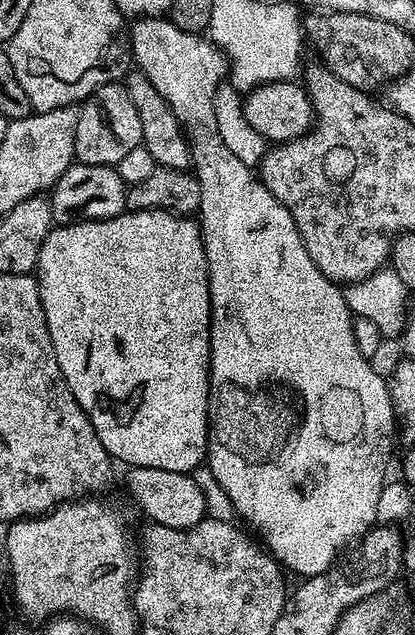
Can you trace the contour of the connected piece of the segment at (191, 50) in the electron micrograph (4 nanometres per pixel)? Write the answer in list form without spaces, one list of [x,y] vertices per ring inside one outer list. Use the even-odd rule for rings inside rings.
[[[141,16],[131,21],[130,56],[138,71],[146,78],[150,78],[150,86],[154,86],[154,90],[158,90],[158,94],[162,94],[162,98],[166,98],[166,102],[174,110],[174,114],[178,118],[181,128],[184,129],[184,135],[188,138],[194,175],[197,182],[200,183],[198,223],[201,232],[204,233],[204,249],[206,250],[206,258],[208,259],[208,285],[210,286],[210,294],[212,295],[212,325],[210,326],[210,354],[212,357],[210,358],[210,382],[208,383],[208,454],[206,457],[206,466],[214,474],[214,478],[218,484],[222,486],[222,490],[226,490],[226,494],[229,495],[230,500],[234,502],[234,508],[239,519],[241,521],[244,519],[245,522],[243,521],[243,523],[247,525],[257,537],[262,536],[268,542],[268,544],[266,543],[267,551],[275,556],[277,561],[279,561],[289,573],[291,573],[290,571],[297,572],[300,578],[321,576],[323,572],[329,571],[329,569],[335,565],[332,563],[335,562],[336,555],[338,555],[355,536],[357,536],[357,538],[363,537],[364,534],[377,523],[379,495],[382,494],[386,483],[386,477],[384,477],[384,475],[387,474],[388,463],[392,460],[392,447],[396,444],[396,436],[398,440],[398,421],[396,419],[396,411],[392,405],[392,395],[388,389],[389,381],[385,379],[385,377],[383,380],[383,378],[372,369],[373,361],[369,359],[369,357],[364,356],[362,350],[358,350],[358,342],[354,342],[354,326],[352,325],[354,317],[352,311],[348,308],[348,303],[344,297],[341,285],[335,283],[330,278],[326,278],[326,274],[322,274],[322,270],[318,270],[318,266],[314,266],[314,258],[310,258],[310,254],[302,242],[300,231],[296,228],[296,223],[290,214],[290,210],[286,210],[286,206],[282,206],[282,202],[278,202],[278,198],[274,198],[274,194],[270,194],[270,190],[266,190],[266,186],[261,182],[259,175],[257,175],[246,162],[242,162],[242,158],[237,158],[235,154],[230,154],[230,150],[226,150],[226,146],[222,142],[220,131],[218,130],[218,122],[214,114],[214,98],[216,97],[217,90],[220,89],[221,84],[225,83],[226,77],[229,75],[230,65],[228,57],[212,43],[211,39],[205,38],[203,35],[195,32],[183,32],[182,30],[178,30],[178,26],[174,26],[171,20],[161,18],[160,16]]]

